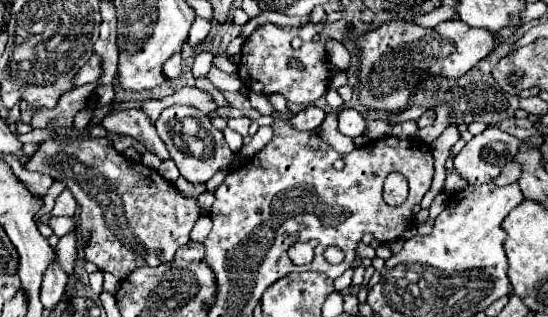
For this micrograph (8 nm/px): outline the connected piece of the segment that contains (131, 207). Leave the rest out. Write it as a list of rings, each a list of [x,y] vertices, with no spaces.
[[[55,138],[39,146],[37,154],[27,162],[27,170],[49,174],[51,178],[63,180],[73,192],[75,200],[81,206],[81,246],[85,260],[93,262],[99,270],[111,272],[117,280],[125,280],[135,268],[141,266],[161,266],[173,260],[175,252],[189,242],[193,224],[201,216],[199,204],[195,198],[185,198],[173,184],[157,174],[157,170],[147,168],[139,162],[125,160],[123,154],[115,152],[109,138]]]

